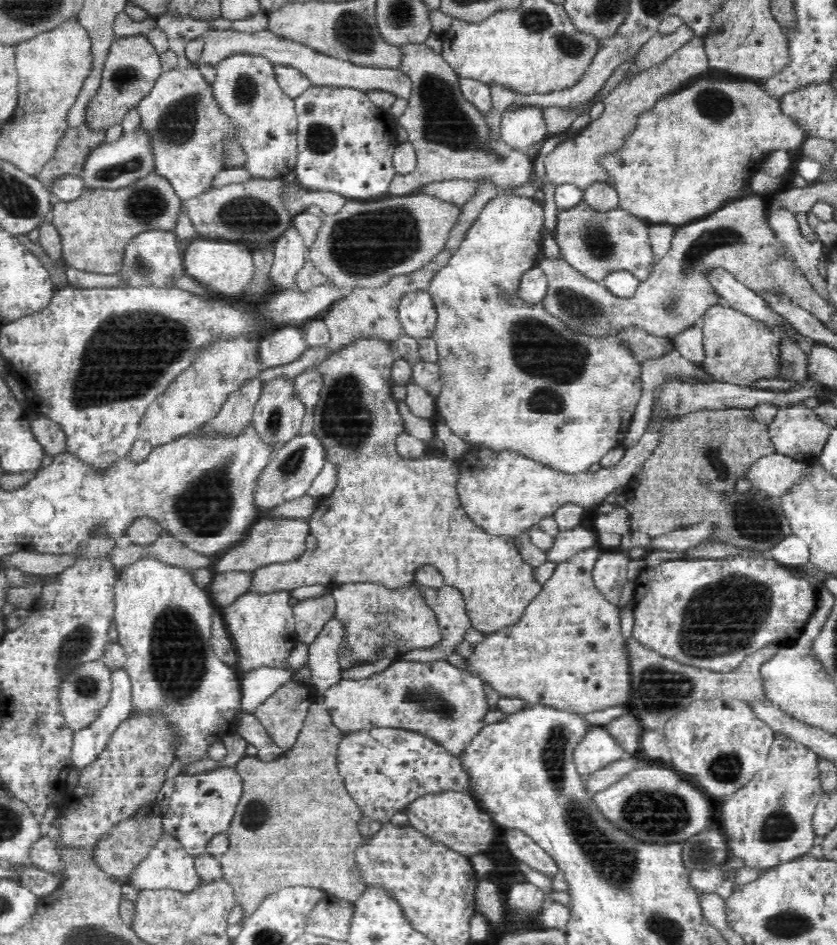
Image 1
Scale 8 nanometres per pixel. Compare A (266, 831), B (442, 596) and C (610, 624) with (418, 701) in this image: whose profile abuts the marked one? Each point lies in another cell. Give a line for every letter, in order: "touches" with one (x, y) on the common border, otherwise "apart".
A: touches (330, 715)
B: touches (420, 661)
C: touches (476, 676)

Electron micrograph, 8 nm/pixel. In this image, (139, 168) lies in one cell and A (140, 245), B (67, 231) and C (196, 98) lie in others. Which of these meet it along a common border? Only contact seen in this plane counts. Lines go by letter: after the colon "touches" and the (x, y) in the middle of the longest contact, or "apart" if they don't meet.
A: apart
B: touches (122, 187)
C: touches (150, 145)

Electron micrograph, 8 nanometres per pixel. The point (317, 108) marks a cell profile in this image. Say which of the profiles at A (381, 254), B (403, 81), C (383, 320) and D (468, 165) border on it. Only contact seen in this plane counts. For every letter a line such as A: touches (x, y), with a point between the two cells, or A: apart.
A: touches (359, 199)
B: touches (338, 86)
C: apart
D: touches (389, 183)

